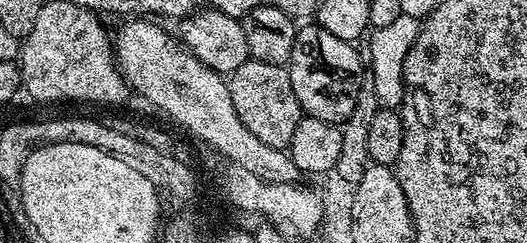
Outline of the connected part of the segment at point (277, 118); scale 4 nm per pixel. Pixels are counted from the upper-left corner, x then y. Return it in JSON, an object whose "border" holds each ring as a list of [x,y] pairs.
{"border":[[[249,59],[230,74],[227,82],[230,99],[234,99],[234,111],[238,111],[238,119],[246,123],[246,131],[262,139],[266,147],[287,150],[290,139],[294,139],[294,127],[298,127],[302,116],[287,68]]]}

